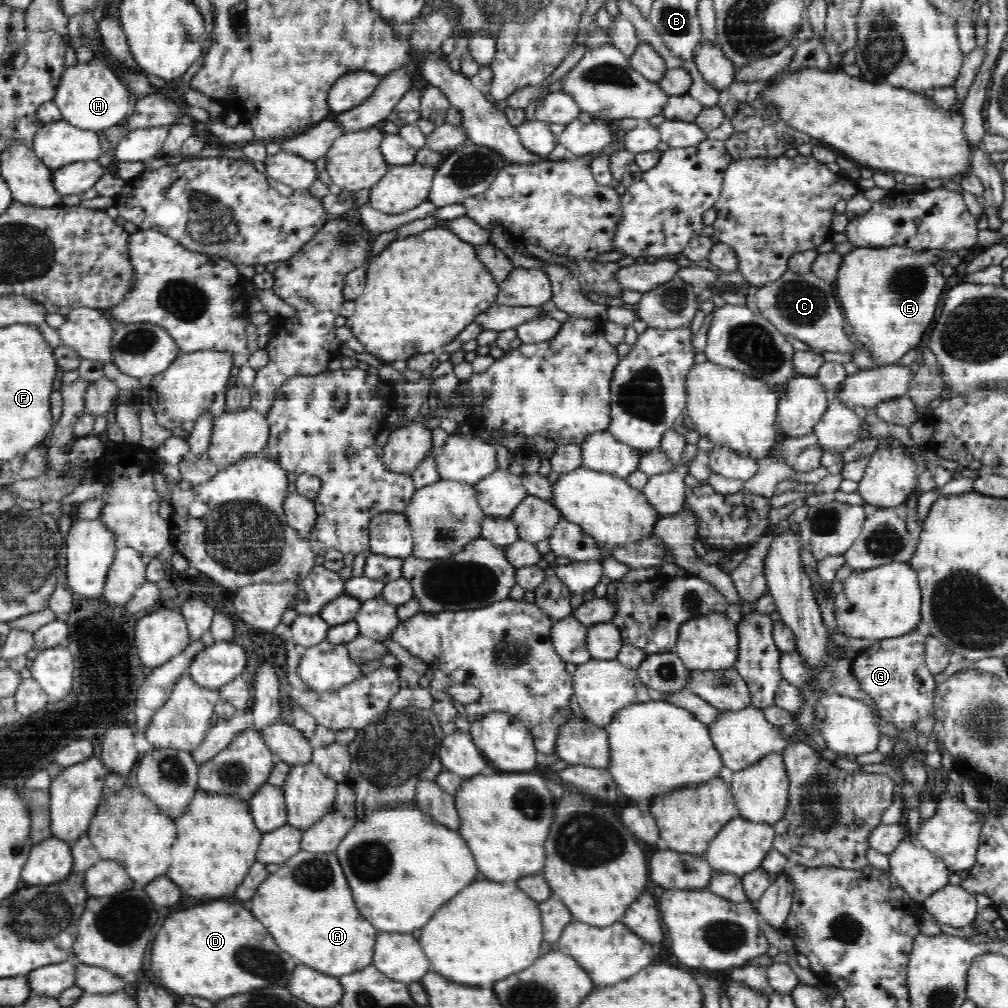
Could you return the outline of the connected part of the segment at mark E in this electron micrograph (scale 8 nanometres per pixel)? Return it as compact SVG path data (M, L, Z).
M903 246L856 247L842 256L842 264L833 284L840 300L839 305L859 340L858 344L868 348L878 367L899 362L906 352L918 348L922 336L926 334L926 330L930 330L938 302L946 288L946 277L936 268L933 260L934 257L925 251L915 251Z

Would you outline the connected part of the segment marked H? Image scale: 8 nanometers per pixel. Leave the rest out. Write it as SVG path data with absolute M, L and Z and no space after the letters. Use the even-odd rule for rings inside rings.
M98 59L64 68L53 101L65 121L84 130L105 131L110 126L121 124L130 114L130 93L127 87L106 63Z

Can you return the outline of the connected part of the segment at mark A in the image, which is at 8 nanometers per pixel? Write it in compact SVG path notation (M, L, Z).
M301 848L298 854L279 866L278 871L269 874L264 884L258 887L257 894L248 906L276 944L290 956L298 958L302 964L333 977L344 977L370 966L380 931L360 914L335 851L320 854Z

